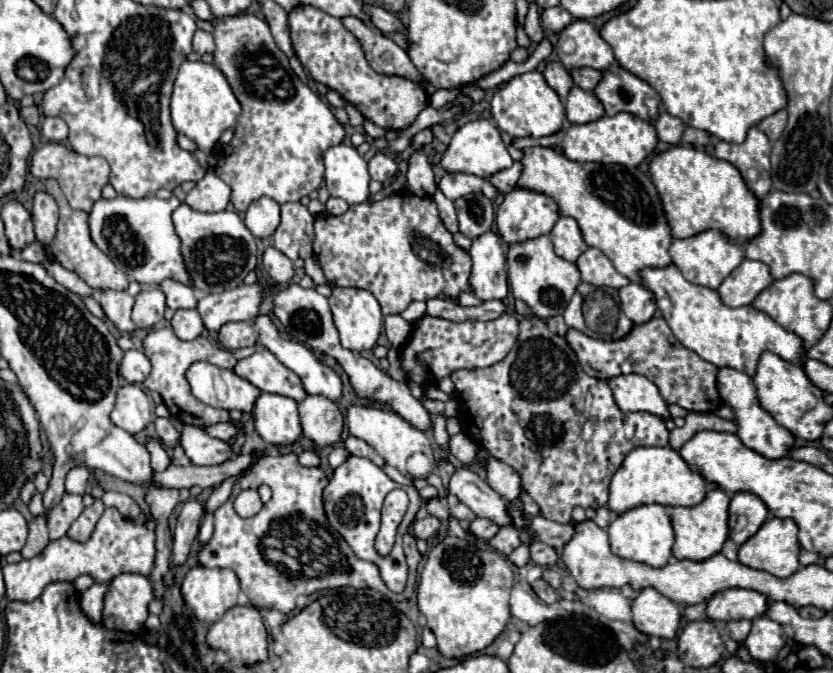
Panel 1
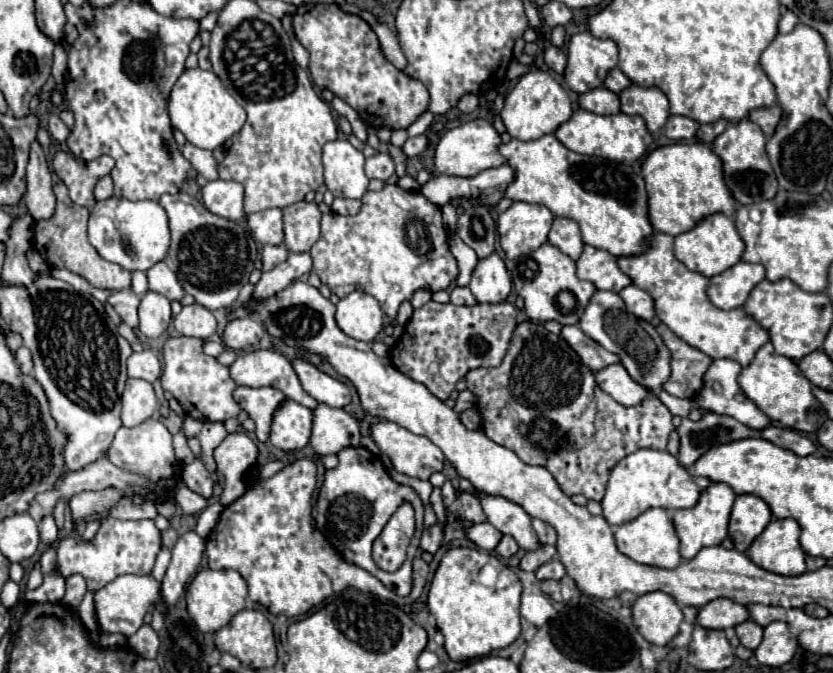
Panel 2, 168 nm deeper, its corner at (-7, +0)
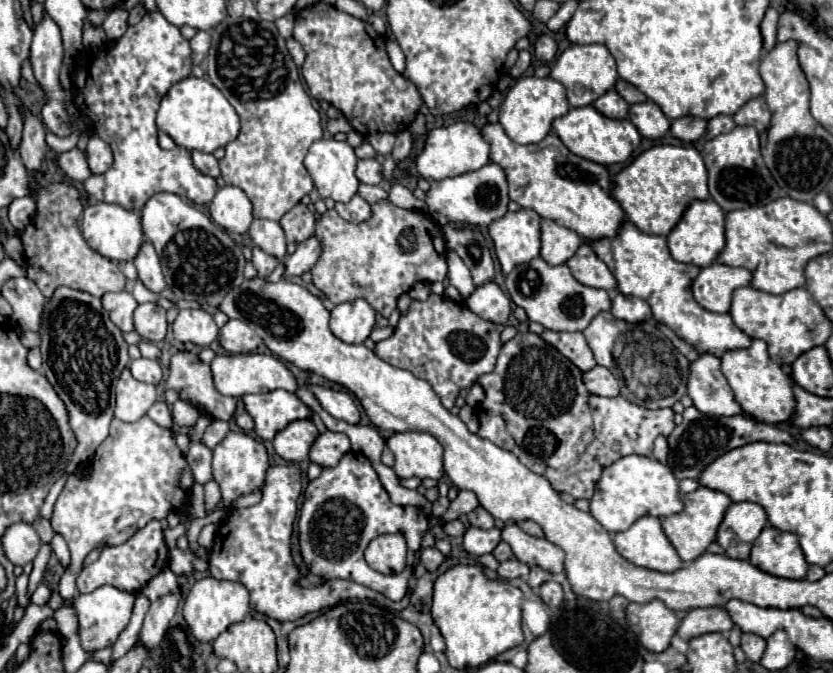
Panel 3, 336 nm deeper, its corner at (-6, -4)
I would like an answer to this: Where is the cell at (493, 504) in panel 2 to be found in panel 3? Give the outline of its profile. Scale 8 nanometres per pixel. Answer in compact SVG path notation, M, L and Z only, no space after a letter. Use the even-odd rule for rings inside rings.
M516 523L502 529L502 539L512 547L516 559L528 567L542 567L552 575L564 571L564 551L546 539L524 533Z

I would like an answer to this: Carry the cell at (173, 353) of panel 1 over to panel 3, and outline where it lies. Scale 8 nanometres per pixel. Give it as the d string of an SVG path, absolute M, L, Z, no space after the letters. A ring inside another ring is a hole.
M190 351L176 353L170 361L168 389L176 389L182 399L198 405L214 419L228 421L234 415L236 399L220 395L212 383L210 365L200 363L198 355Z

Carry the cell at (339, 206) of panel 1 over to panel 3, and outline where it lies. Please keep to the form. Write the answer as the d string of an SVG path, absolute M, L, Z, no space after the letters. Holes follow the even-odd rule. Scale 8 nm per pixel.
M354 195L354 199L350 199L348 203L336 203L336 211L350 223L364 223L366 219L370 219L370 205L358 195Z

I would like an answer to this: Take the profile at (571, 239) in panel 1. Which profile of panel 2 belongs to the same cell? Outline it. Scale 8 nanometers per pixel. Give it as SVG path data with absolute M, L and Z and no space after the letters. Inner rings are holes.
M557 217L553 221L551 233L549 233L549 243L553 243L559 251L569 255L573 261L579 259L579 255L583 253L583 247L585 247L579 225L573 219L565 219L565 217Z

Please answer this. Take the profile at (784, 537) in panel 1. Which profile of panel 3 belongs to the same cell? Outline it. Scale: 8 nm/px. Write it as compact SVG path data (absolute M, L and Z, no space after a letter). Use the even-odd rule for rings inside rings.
M770 525L764 527L754 541L750 563L770 575L786 579L804 579L808 571L798 537L788 531L778 531Z

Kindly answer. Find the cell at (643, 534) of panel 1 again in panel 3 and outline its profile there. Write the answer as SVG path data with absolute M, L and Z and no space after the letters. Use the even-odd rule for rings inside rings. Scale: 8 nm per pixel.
M640 517L630 529L616 533L612 539L616 551L638 567L662 573L672 573L682 567L682 561L666 539L658 517Z

